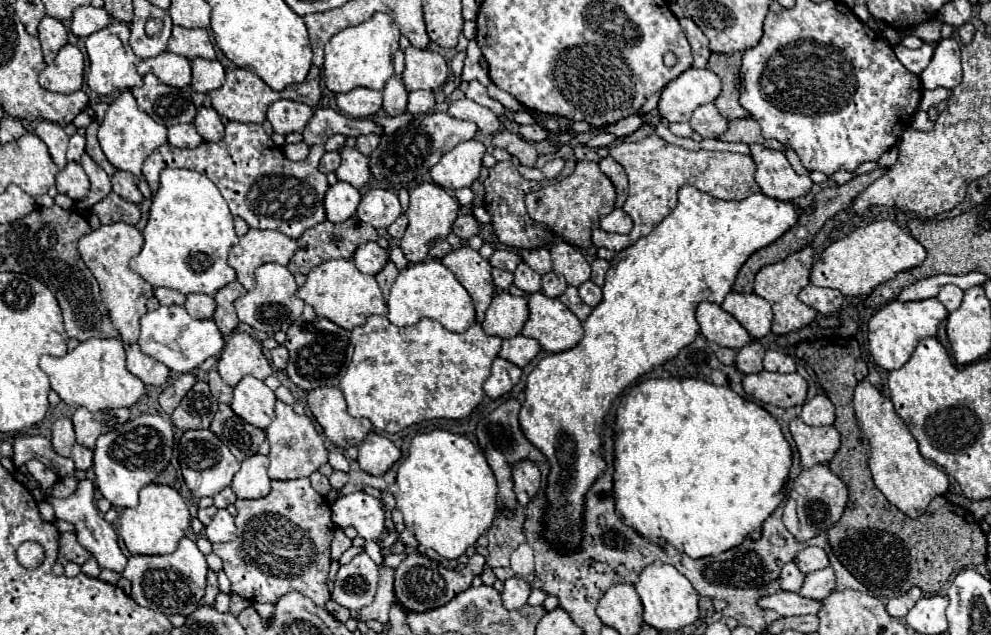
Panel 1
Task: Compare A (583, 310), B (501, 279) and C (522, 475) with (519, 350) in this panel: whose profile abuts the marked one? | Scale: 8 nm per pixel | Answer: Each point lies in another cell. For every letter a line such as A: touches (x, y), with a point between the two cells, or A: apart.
A: apart
B: apart
C: apart

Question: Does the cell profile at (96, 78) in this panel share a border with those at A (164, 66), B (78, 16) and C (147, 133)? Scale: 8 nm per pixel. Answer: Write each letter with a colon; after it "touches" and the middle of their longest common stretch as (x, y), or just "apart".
A: touches (136, 69)
B: touches (99, 29)
C: touches (122, 90)

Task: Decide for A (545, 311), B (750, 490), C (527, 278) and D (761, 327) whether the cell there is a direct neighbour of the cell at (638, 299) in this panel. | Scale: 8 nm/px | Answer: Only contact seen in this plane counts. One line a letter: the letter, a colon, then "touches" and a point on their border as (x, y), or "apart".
A: touches (572, 346)
B: touches (629, 387)
C: apart
D: touches (725, 297)

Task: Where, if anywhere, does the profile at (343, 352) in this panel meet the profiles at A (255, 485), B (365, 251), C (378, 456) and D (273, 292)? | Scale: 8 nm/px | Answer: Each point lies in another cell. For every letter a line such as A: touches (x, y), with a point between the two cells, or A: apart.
A: apart
B: apart
C: apart
D: touches (295, 319)

